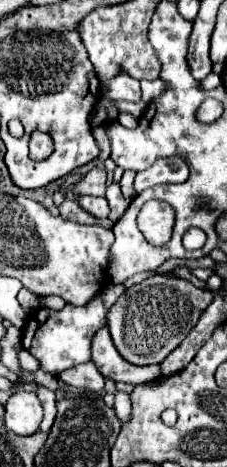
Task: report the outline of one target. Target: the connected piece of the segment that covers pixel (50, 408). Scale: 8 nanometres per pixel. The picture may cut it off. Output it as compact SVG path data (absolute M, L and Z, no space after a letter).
M37 384L37 398L45 410L45 416L43 416L43 422L41 422L41 430L43 432L49 432L51 424L53 424L53 418L57 414L57 408L55 408L55 392Z

